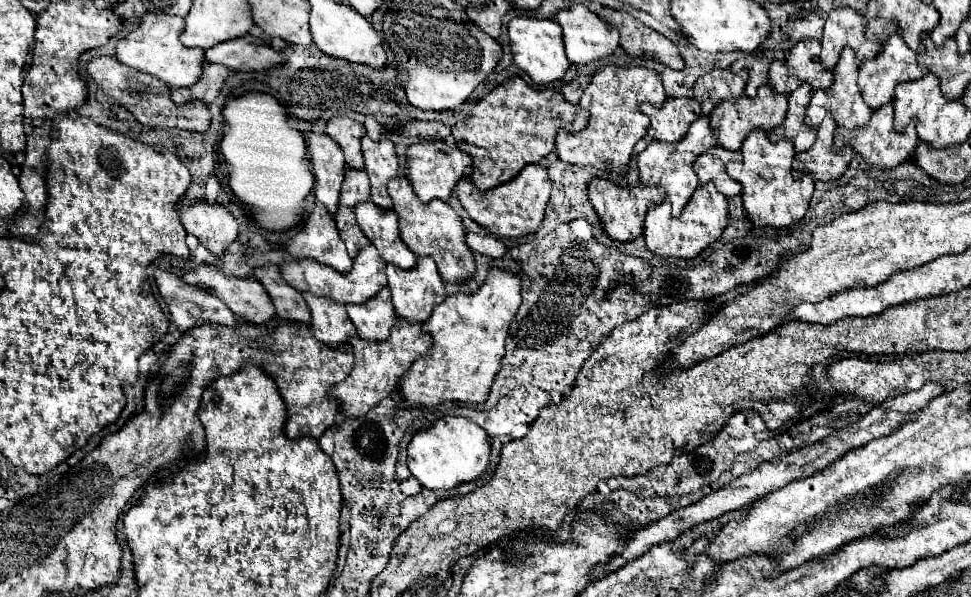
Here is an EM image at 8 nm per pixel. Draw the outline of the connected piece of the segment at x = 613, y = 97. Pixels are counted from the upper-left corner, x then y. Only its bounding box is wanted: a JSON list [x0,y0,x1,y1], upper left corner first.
[555,64,665,174]

